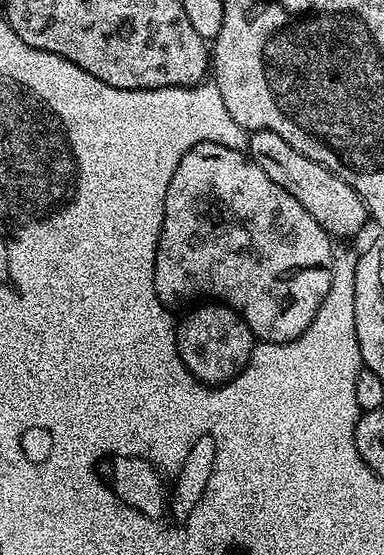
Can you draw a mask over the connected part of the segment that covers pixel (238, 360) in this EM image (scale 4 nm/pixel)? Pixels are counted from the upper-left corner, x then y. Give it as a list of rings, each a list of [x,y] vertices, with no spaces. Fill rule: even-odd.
[[[204,302],[201,308],[179,317],[176,326],[178,354],[196,380],[209,386],[229,384],[250,362],[254,337],[238,312],[223,302]]]

